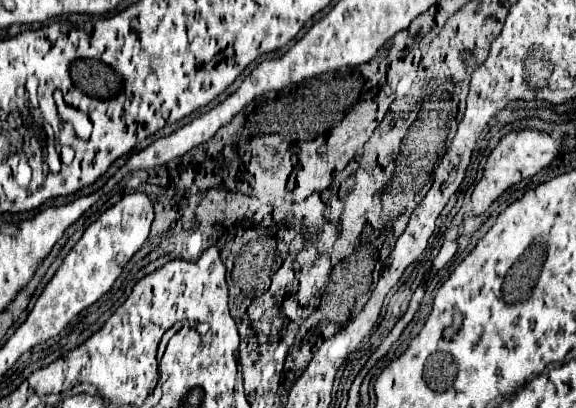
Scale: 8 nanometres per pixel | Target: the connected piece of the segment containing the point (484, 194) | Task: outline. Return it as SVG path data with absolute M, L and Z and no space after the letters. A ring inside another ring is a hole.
M520 130L520 132L510 132L506 134L500 144L492 150L492 154L486 160L484 166L484 174L480 178L480 182L476 184L474 192L472 192L472 206L476 214L482 214L488 210L488 206L502 194L506 192L510 186L518 184L524 178L530 178L534 174L538 174L542 168L546 168L558 154L560 154L560 146L552 140L550 134L546 132L536 132L536 130Z

